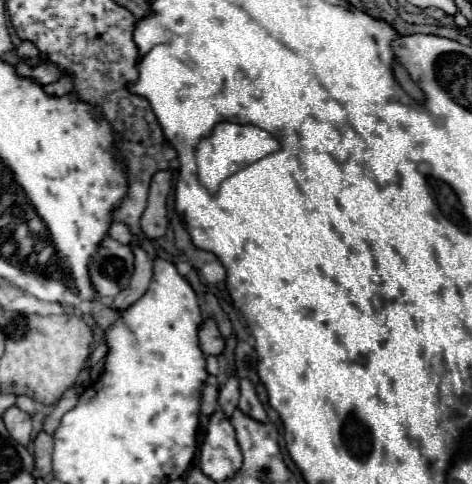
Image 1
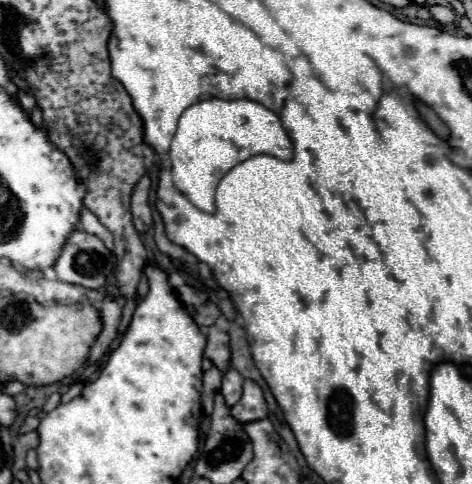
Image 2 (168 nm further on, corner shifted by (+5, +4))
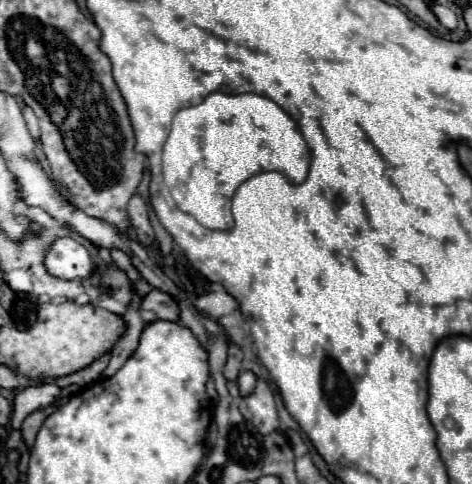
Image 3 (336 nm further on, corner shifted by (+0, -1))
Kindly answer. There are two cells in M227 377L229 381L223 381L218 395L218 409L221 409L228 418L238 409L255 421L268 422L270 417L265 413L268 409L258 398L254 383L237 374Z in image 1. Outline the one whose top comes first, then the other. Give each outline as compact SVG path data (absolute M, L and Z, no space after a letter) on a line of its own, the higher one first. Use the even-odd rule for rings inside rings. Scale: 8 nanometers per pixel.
M237 374L227 375L229 381L222 383L218 395L218 409L221 409L225 416L231 417L238 408L240 399L240 377Z
M240 377L240 399L237 409L255 421L268 422L270 417L267 417L267 413L265 413L268 409L258 398L255 389L254 383L250 379Z

